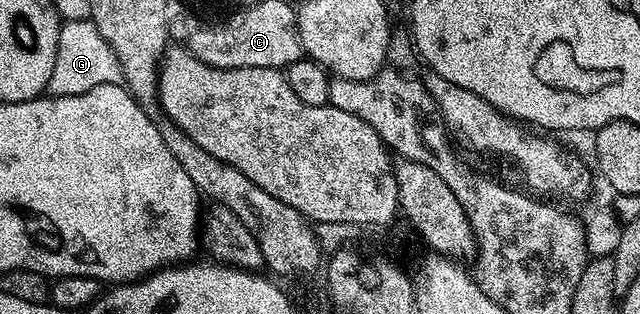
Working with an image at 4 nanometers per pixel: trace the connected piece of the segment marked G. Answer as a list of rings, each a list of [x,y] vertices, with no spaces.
[[[80,18],[74,22],[62,21],[59,38],[53,51],[53,67],[51,80],[47,90],[54,98],[63,96],[79,96],[91,92],[91,88],[99,88],[103,84],[118,85],[122,81],[121,65],[111,52],[111,44],[99,36],[99,28],[89,18]]]

